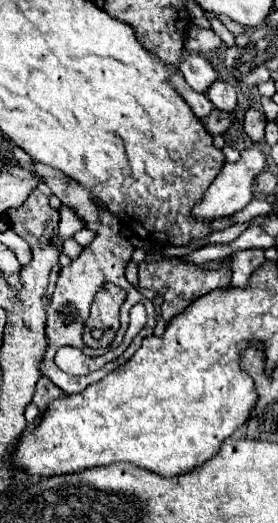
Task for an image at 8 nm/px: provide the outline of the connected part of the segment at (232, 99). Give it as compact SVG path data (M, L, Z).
M216 80L208 88L206 96L218 110L234 110L236 108L236 90L234 90L234 86L230 86L224 80Z

